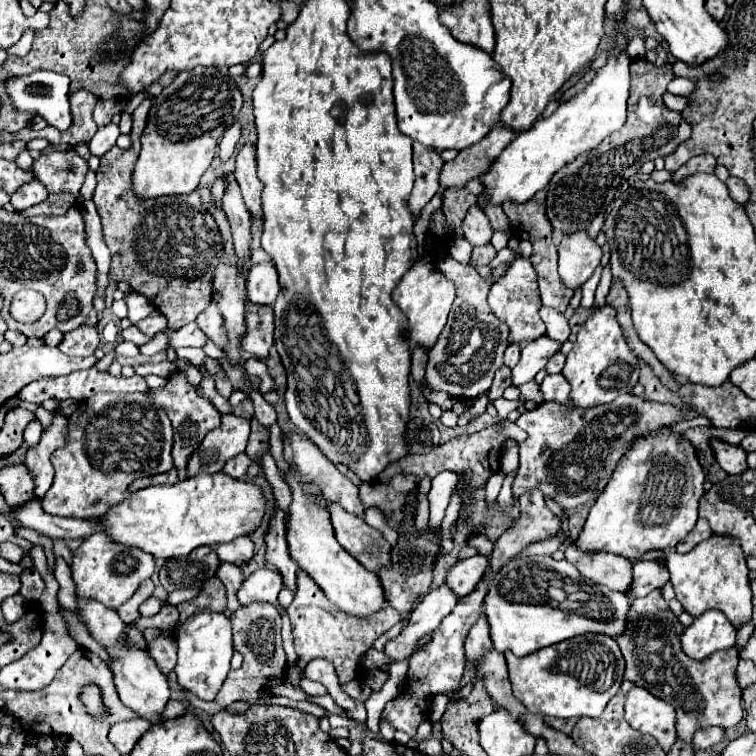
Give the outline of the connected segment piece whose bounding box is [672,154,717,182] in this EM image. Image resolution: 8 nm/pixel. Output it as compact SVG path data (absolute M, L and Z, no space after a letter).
M711 154L694 156L692 160L688 160L684 166L680 166L680 168L674 172L672 182L678 182L678 180L682 180L684 176L688 176L688 174L696 174L698 171L713 173L716 165L716 159Z

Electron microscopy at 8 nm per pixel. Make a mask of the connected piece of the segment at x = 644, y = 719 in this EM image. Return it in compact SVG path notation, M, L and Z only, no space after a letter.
M634 686L626 694L626 722L634 730L654 736L666 754L672 750L676 742L676 710L672 704Z

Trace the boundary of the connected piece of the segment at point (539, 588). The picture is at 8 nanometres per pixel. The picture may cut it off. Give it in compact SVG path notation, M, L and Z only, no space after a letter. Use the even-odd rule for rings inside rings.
M526 556L510 560L492 578L484 598L484 616L490 626L492 646L500 654L510 650L516 656L528 656L544 646L584 632L618 636L624 630L628 604L622 592L594 584L566 560L558 562L552 556Z

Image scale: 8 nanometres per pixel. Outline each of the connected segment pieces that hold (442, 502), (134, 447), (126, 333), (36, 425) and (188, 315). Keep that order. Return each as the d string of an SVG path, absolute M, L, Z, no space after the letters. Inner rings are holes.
M440 472L434 480L432 480L432 488L428 492L428 500L430 500L430 528L438 528L444 514L446 514L446 506L450 504L450 496L456 488L458 476L454 472Z
M100 392L80 402L78 410L68 418L68 444L50 458L56 476L52 488L42 498L42 508L54 516L96 518L106 514L110 506L120 504L126 496L126 488L128 492L136 492L146 486L176 484L178 474L170 450L170 420L148 396Z
M130 326L130 328L122 330L122 332L120 332L120 336L122 336L124 340L132 340L134 344L146 344L146 342L150 342L150 338L148 338L148 336L144 336L136 326Z
M38 419L31 421L24 430L24 440L27 447L35 446L40 441L42 425Z
M142 102L132 112L132 146L128 150L114 146L100 158L94 204L102 218L104 242L112 254L110 278L124 280L142 292L166 316L168 328L178 330L210 306L212 272L220 262L222 244L216 222L204 212L198 192L141 201L132 196L130 176L140 154L140 134L146 126L148 110L150 102Z

